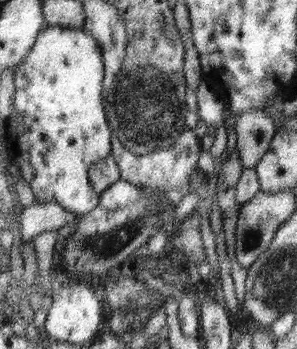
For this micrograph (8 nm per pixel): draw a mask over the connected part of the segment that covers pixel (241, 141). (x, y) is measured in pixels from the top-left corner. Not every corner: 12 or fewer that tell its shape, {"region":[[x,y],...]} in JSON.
{"region":[[266,109],[236,118],[244,169],[267,153],[277,125]]}

